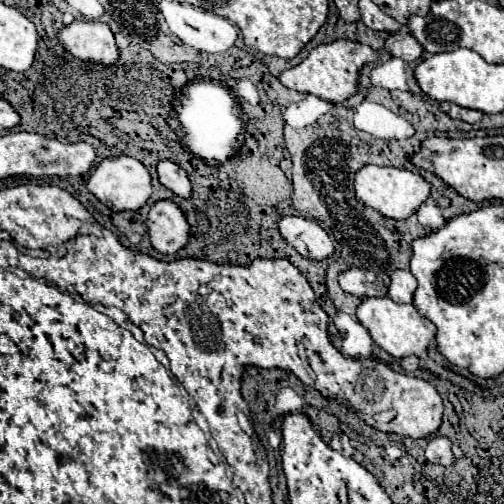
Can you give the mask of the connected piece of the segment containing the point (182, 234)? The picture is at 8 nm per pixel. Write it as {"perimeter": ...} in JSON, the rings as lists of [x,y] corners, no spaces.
{"perimeter":[[[170,200],[156,202],[150,208],[144,224],[146,224],[146,232],[152,248],[160,254],[166,254],[166,256],[176,254],[188,242],[190,226],[182,210]]]}

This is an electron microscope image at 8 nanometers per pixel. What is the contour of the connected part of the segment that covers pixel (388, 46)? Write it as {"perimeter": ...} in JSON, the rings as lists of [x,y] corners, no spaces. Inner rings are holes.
{"perimeter":[[[402,26],[396,34],[390,34],[384,40],[384,50],[388,50],[390,54],[394,54],[396,58],[402,58],[406,62],[420,60],[424,54],[424,50],[420,50],[420,44],[408,34],[406,26]]]}

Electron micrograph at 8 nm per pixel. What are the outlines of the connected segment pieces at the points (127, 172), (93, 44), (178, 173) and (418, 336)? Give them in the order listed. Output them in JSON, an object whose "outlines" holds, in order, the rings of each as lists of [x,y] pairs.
{"outlines":[[[[116,156],[116,158],[104,158],[94,172],[90,174],[86,188],[90,194],[94,194],[104,206],[108,206],[112,212],[124,212],[124,210],[140,210],[150,194],[152,194],[152,184],[150,184],[150,174],[142,162],[130,156]]],[[[76,20],[58,32],[60,46],[82,62],[96,62],[112,66],[118,62],[118,48],[114,34],[104,22]]],[[[162,160],[162,162],[158,162],[156,170],[158,170],[158,180],[164,188],[168,188],[170,192],[174,192],[180,198],[192,198],[190,180],[178,164],[174,164],[172,160]]],[[[388,296],[384,298],[366,298],[358,306],[356,312],[360,324],[368,330],[372,340],[392,354],[394,358],[404,358],[404,356],[420,356],[426,352],[430,340],[436,336],[436,326],[428,322],[428,318],[420,316],[414,304],[398,304],[392,302]]]]}

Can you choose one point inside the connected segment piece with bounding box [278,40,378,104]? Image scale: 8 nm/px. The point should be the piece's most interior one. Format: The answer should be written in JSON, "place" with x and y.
{"place":[330,71]}

